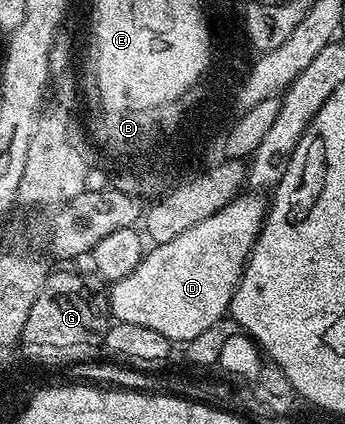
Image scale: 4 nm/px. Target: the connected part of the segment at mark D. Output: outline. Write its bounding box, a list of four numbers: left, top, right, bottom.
[109,194,268,342]

